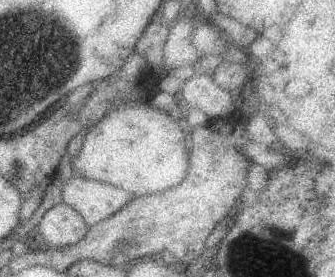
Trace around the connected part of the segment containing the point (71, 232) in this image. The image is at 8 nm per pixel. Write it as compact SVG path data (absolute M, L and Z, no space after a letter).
M63 202L44 212L34 234L43 246L73 245L81 241L89 231L81 215Z

